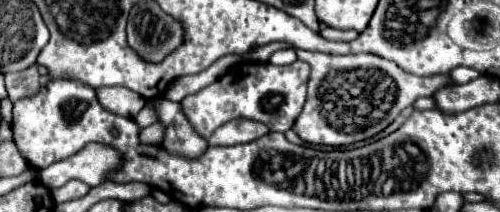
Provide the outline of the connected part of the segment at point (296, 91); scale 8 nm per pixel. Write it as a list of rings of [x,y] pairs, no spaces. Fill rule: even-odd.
[[[300,59],[294,61],[292,65],[282,67],[272,63],[238,63],[216,83],[204,87],[196,95],[188,95],[182,101],[182,107],[190,107],[184,109],[184,113],[190,119],[192,127],[206,139],[214,133],[216,127],[236,117],[254,119],[268,125],[272,131],[286,133],[294,125],[296,117],[304,107],[308,75],[310,65]]]

